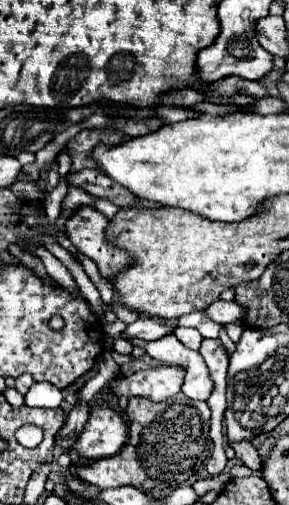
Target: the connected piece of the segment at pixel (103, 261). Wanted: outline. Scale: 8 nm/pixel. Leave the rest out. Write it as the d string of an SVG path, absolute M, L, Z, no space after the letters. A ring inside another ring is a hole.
M80 206L74 216L66 218L66 234L70 242L88 258L98 264L102 274L112 274L112 270L120 270L120 266L128 266L128 258L116 250L116 246L108 246L104 242L104 226L108 218L94 210L92 206Z

